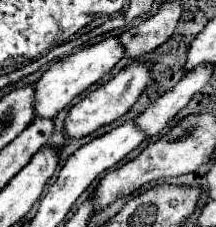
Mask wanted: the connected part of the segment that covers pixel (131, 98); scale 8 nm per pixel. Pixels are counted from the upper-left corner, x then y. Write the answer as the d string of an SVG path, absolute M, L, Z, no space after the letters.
M135 62L131 66L127 66L125 70L121 70L115 78L111 78L107 84L99 86L95 92L87 94L81 102L77 102L65 122L63 122L63 132L65 132L65 142L69 140L75 140L75 138L83 138L83 136L89 136L93 132L97 132L99 128L107 126L107 124L113 124L117 118L121 118L123 114L127 114L131 110L131 106L137 102L137 98L141 96L141 92L145 90L145 84L149 82L151 78L151 70L149 66L141 64L141 62Z

